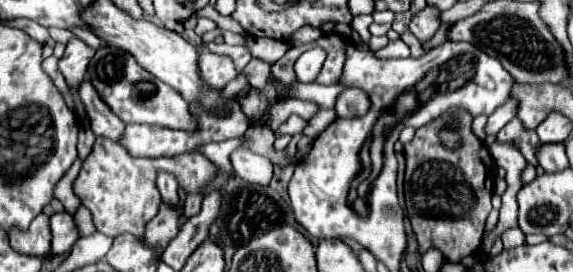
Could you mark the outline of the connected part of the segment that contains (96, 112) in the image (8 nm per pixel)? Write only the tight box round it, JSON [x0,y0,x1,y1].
[81,79,125,141]

